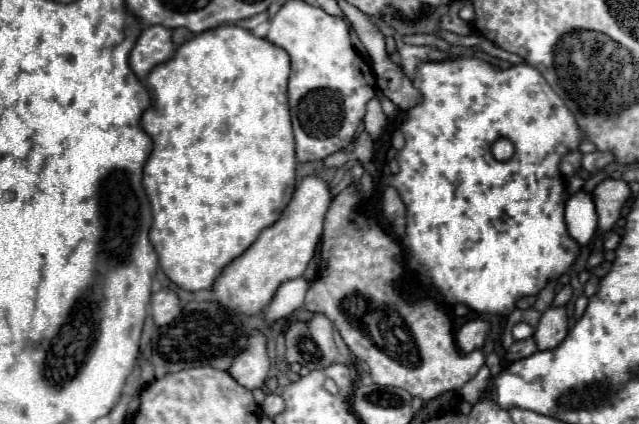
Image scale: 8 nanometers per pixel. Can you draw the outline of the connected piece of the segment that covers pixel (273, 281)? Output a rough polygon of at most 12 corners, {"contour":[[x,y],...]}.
{"contour":[[305,176],[281,218],[213,286],[231,312],[259,314],[303,276],[333,202]]}

